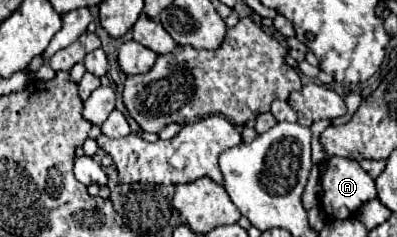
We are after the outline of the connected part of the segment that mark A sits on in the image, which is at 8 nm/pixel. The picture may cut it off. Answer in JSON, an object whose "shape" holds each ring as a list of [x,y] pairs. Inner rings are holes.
{"shape":[[[331,157],[323,165],[321,173],[321,187],[323,187],[323,197],[321,197],[321,207],[327,219],[349,219],[357,215],[357,209],[377,197],[375,189],[375,179],[369,177],[369,173],[363,171],[363,167],[353,161],[353,159],[343,159],[343,157]]]}

